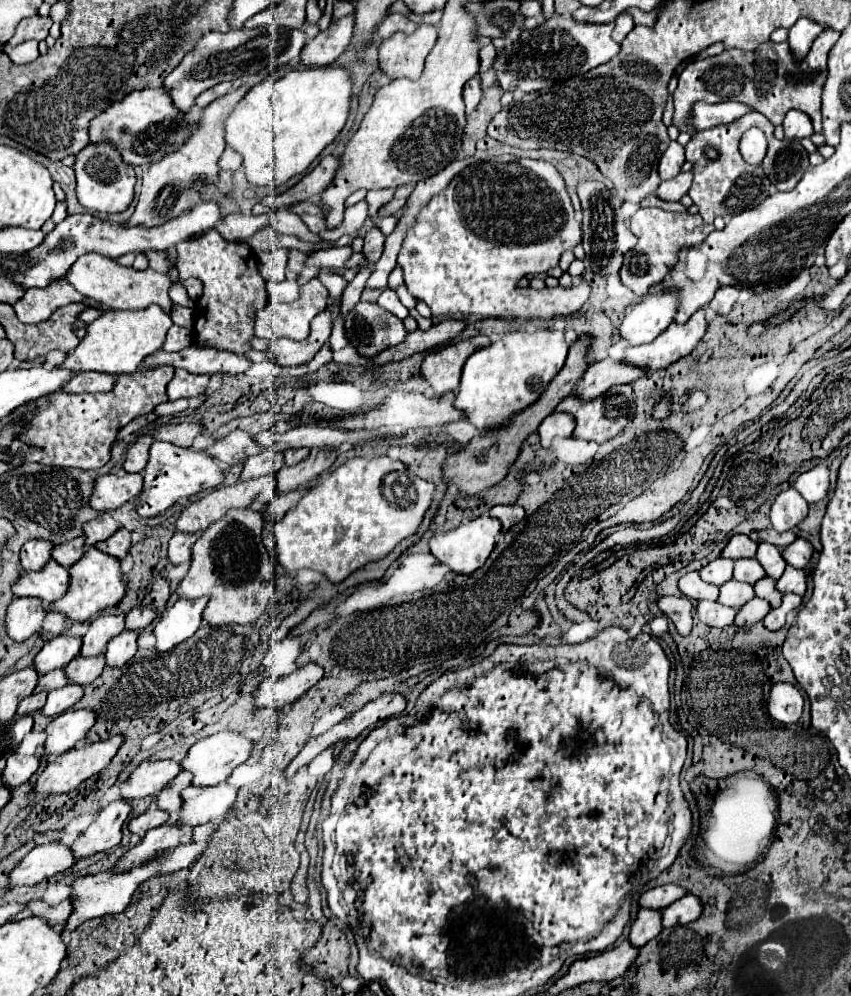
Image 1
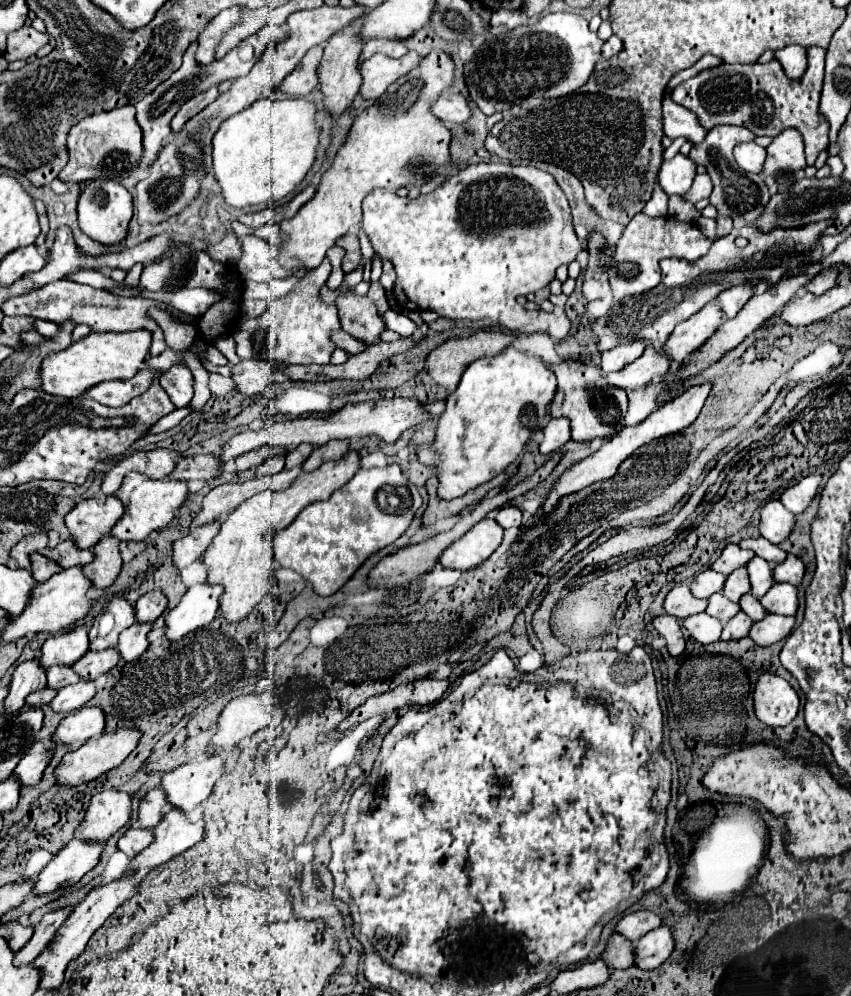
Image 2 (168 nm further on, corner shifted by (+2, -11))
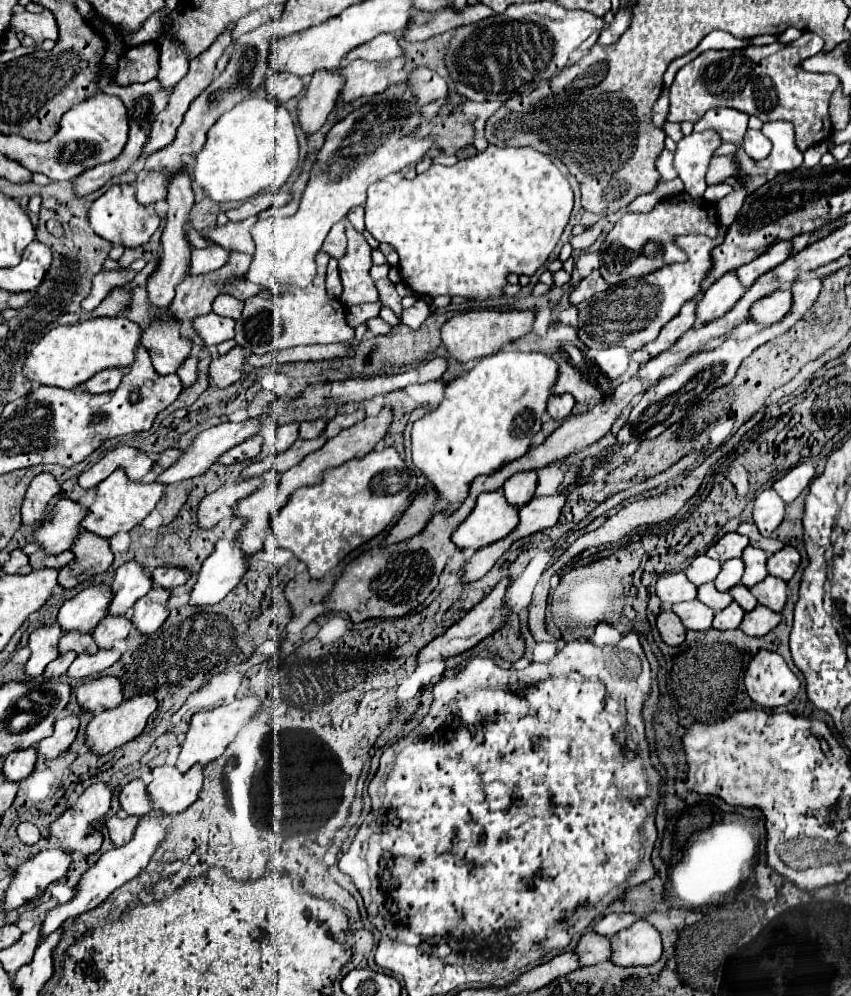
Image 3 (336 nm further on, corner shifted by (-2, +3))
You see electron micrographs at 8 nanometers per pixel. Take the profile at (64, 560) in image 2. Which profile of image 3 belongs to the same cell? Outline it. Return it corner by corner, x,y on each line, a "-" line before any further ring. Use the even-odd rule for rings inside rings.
42,550
30,554
30,564
34,566
34,570
38,568
62,568
68,562
72,562
72,552
64,552
64,554
44,554

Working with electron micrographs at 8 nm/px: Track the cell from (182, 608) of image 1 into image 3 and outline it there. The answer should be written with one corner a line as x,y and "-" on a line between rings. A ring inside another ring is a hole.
238,518
232,520
230,528
224,530
222,540
218,540
214,552
202,562
202,568
198,572
198,580
190,590
190,606
214,606
220,600
224,600
228,596
228,592
240,582
240,578
244,576
248,562
240,550
240,544
236,540
236,530
242,528
242,522

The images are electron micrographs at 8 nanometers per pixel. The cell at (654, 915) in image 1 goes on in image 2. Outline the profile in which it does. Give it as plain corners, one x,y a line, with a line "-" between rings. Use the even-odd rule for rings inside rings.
612,934
608,938
606,950
600,954
600,958
606,962
612,970
624,970
632,966
632,942
626,940
620,934

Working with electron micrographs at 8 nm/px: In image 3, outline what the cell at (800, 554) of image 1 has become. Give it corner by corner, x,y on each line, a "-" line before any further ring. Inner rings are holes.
784,546
780,552
770,556
770,560
766,564
768,564
768,572
772,576
782,578
782,580
790,580
794,576
794,572
798,570
800,554
794,546

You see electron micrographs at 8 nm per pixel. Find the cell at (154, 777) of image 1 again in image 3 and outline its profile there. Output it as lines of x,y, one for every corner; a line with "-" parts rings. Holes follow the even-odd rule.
98,782
86,788
86,792
76,800
72,808
68,808
54,824
52,824
52,834
58,836
58,848
68,850
68,852
82,852
82,854
92,854
100,850
104,842
104,834
96,828
96,822
104,820
108,812
112,810
112,788
108,782

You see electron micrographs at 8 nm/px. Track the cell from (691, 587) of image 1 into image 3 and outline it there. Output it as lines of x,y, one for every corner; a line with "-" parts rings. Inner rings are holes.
684,572
664,576
664,578
660,578
656,582
656,594
668,606
684,602
684,600
694,600
696,598
696,590
698,588
686,578

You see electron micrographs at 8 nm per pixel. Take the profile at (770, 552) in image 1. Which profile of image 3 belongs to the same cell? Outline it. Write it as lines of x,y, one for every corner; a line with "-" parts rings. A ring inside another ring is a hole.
748,546
742,554
742,560
746,564
746,570
744,570
744,576
742,576
742,584
752,588
756,586
758,582
762,582
766,576
768,576
768,570
766,570
766,560
768,560
768,554
760,548
754,548
754,546

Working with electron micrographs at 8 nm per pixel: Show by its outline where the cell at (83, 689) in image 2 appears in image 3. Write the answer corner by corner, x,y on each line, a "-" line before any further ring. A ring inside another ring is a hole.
98,650
96,654
80,654
68,668
70,678
88,680
104,672
108,666
112,666
120,658
118,650

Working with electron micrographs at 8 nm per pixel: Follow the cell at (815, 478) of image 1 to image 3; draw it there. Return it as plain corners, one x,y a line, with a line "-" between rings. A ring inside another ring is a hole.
798,464
784,478
776,480
772,488
778,492
778,496
786,504
790,504
812,482
814,476
816,476
816,466
814,464

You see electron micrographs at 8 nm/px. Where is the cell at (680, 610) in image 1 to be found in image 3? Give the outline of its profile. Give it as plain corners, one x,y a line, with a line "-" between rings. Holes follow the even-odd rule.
672,610
660,612
656,616
656,626
658,626
658,632
660,632
662,640
668,646
680,646
684,642
686,628
684,628
684,624
680,622
680,618

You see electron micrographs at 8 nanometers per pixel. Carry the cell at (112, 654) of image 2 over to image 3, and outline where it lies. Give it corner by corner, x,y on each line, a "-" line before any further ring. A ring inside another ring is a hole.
108,616
102,618
92,636
96,638
96,644
100,650
110,650
116,640
122,640
128,636
132,628
132,622
128,616

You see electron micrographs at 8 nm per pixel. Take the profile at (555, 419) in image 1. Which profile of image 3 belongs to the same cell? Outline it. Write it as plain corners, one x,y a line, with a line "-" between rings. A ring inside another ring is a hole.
572,394
550,396
550,400
548,400
548,414
550,414
552,420
564,420
564,418
568,418
572,408
574,408

